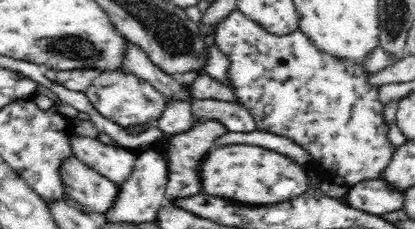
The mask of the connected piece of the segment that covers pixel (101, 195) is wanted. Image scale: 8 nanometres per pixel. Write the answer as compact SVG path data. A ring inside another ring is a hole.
M75 155L63 159L58 170L67 199L75 199L91 212L107 213L117 195L118 184L79 161Z

